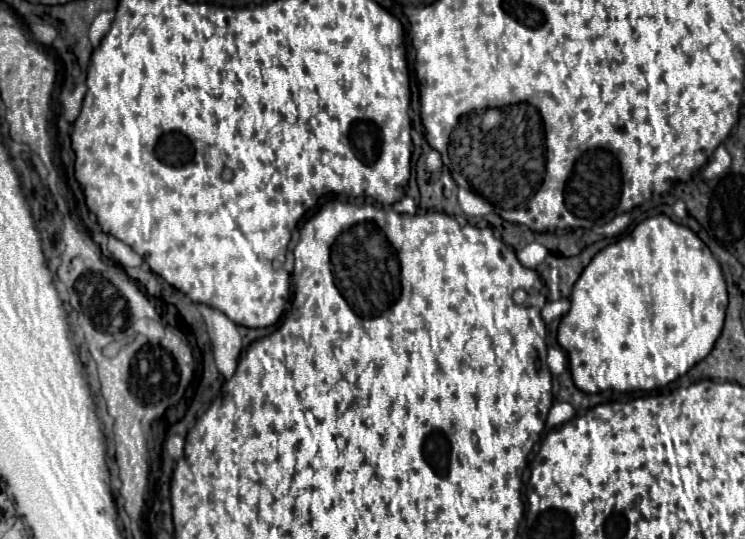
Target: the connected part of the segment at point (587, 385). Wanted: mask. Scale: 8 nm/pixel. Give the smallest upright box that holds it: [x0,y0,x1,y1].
[558,215,728,393]

